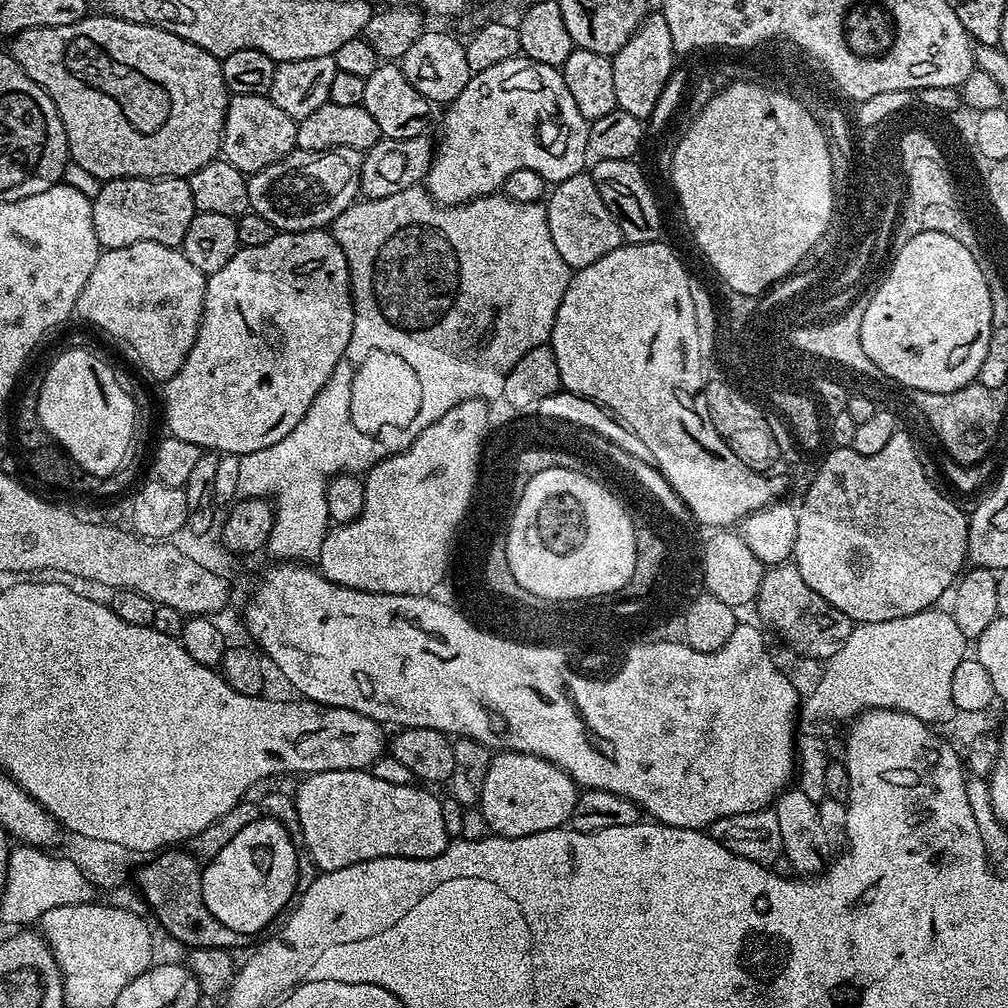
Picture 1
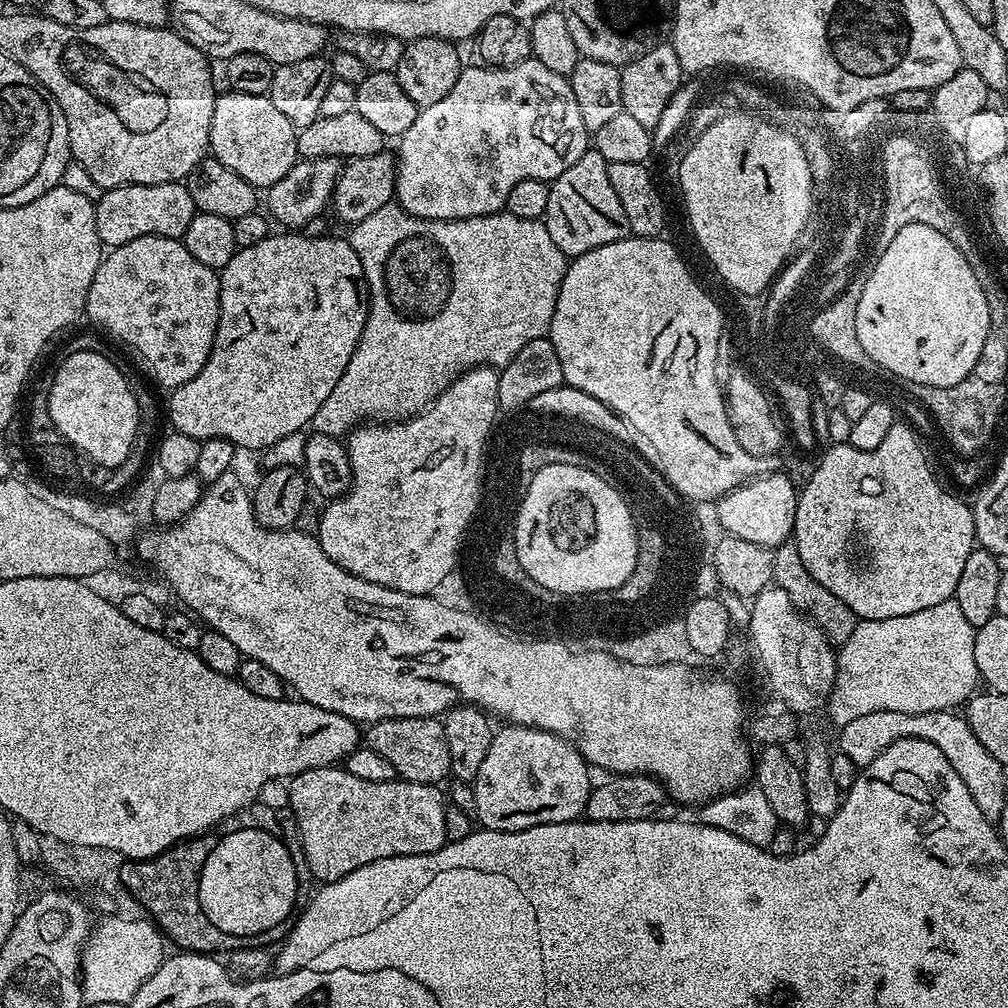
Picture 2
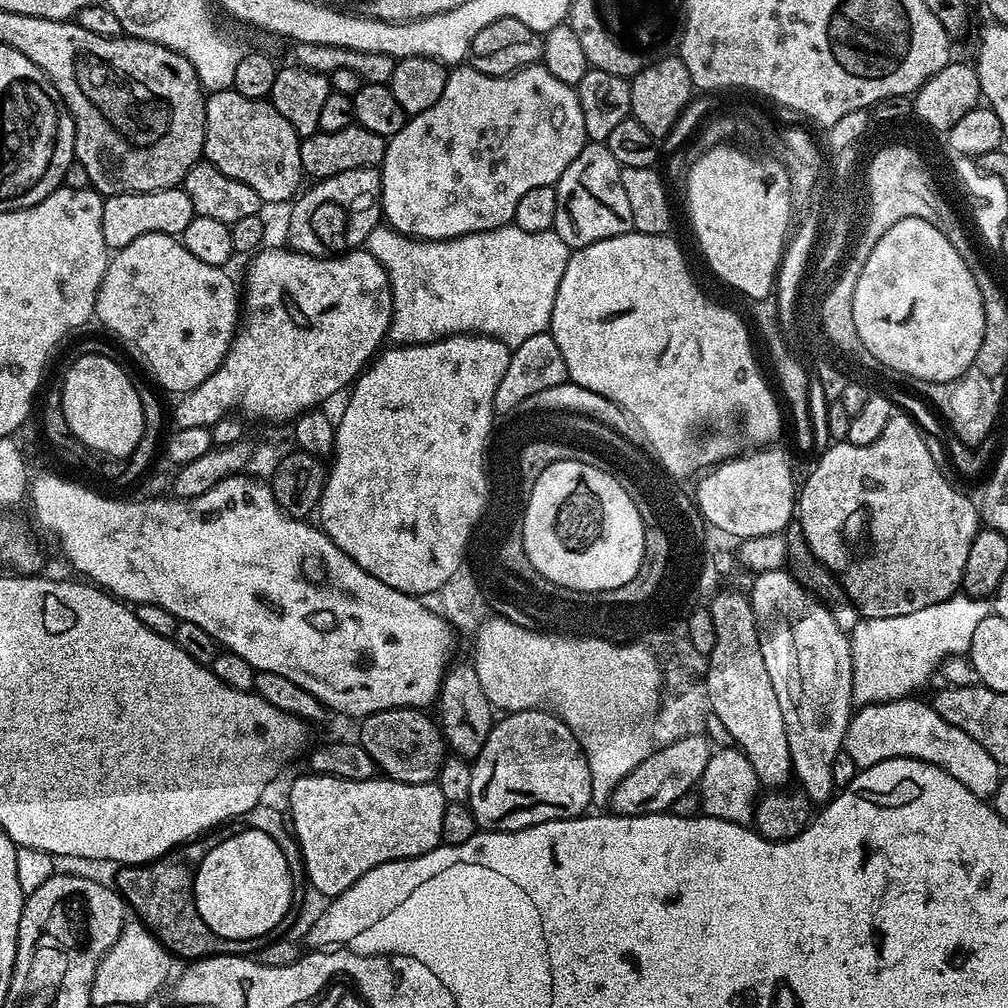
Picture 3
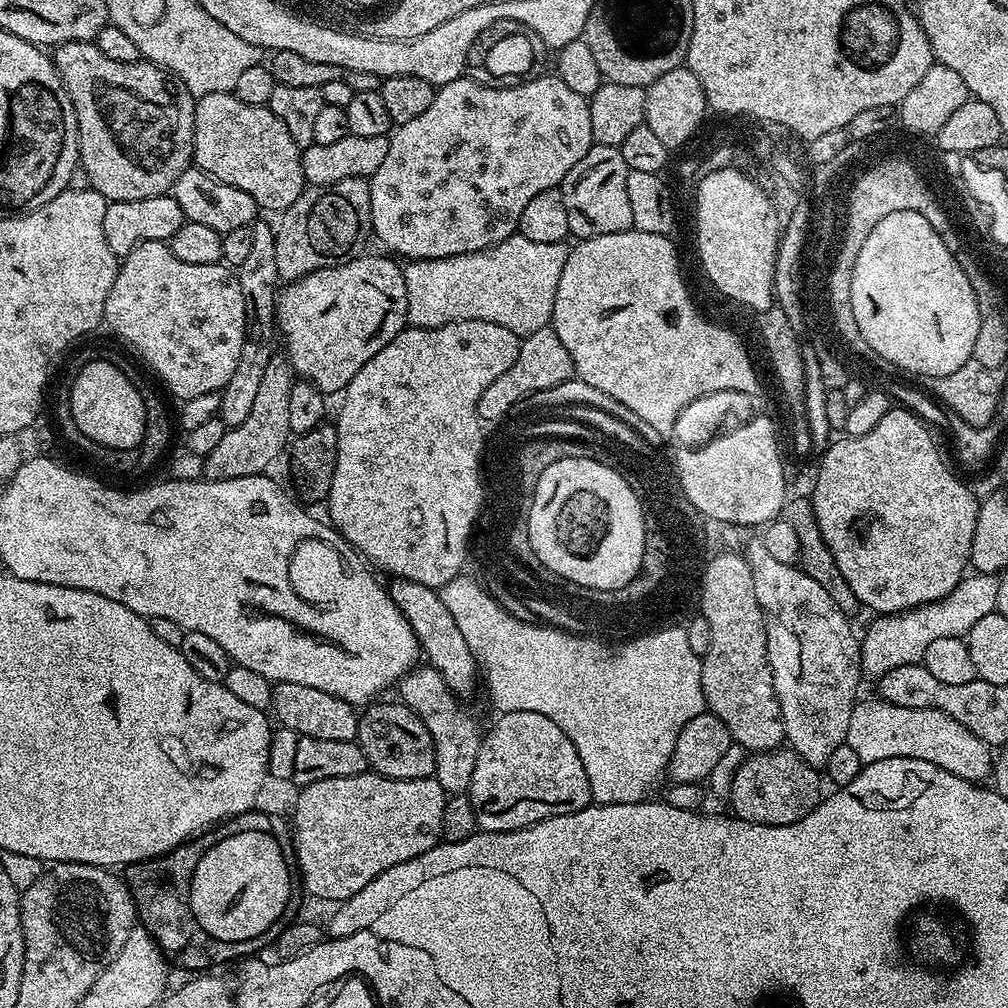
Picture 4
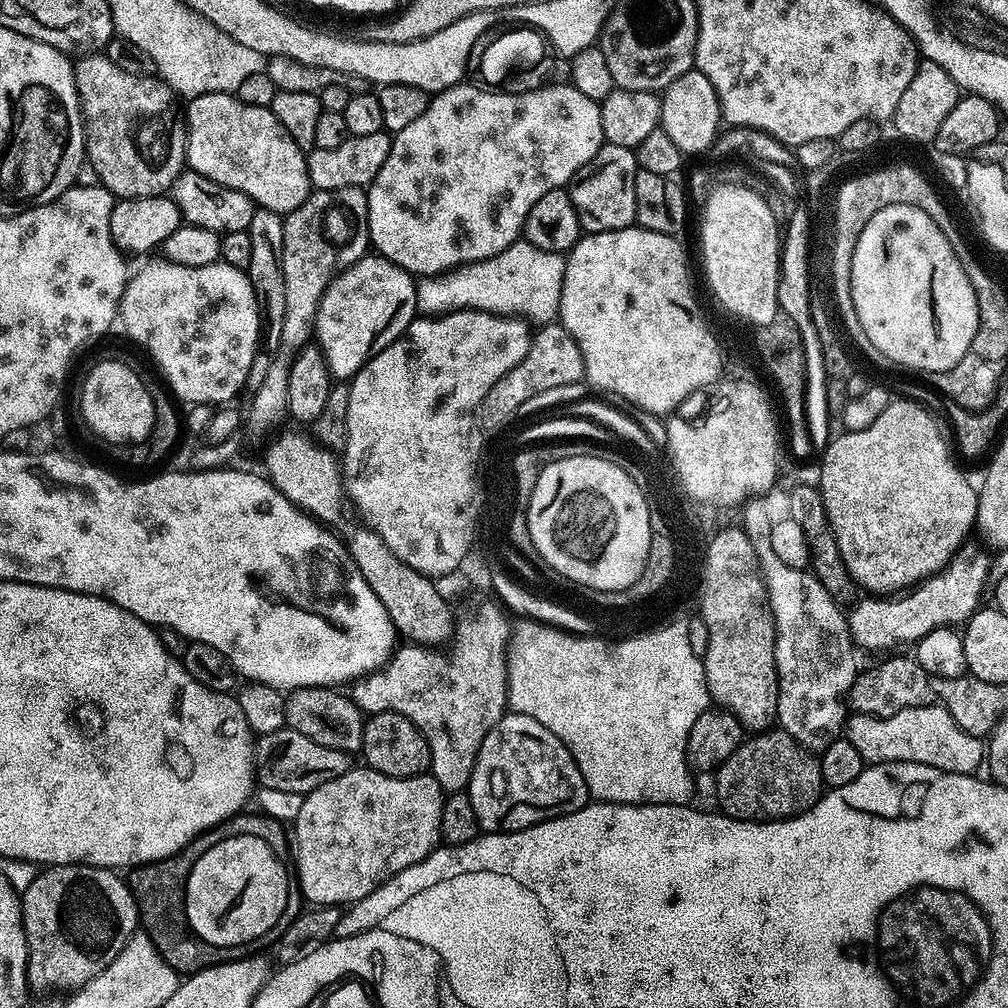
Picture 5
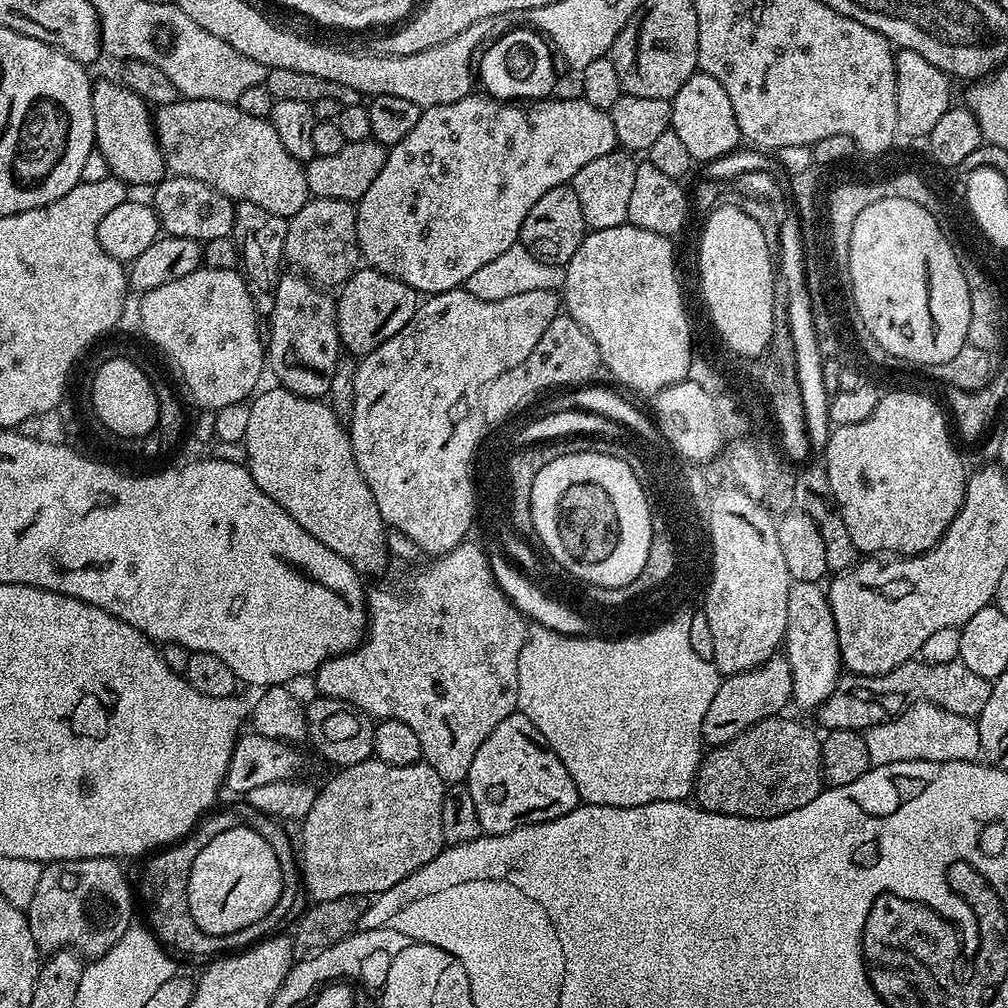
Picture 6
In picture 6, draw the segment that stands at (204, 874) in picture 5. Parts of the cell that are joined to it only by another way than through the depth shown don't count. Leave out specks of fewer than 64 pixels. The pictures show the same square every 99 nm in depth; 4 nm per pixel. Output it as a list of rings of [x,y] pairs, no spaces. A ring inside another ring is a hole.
[[[252,826],[236,830],[234,834],[217,836],[216,841],[201,852],[200,860],[195,860],[192,871],[192,912],[194,922],[203,924],[207,932],[232,932],[232,927],[254,924],[264,920],[276,908],[276,903],[282,900],[282,874],[285,869],[280,865],[272,844],[260,832],[255,832]]]

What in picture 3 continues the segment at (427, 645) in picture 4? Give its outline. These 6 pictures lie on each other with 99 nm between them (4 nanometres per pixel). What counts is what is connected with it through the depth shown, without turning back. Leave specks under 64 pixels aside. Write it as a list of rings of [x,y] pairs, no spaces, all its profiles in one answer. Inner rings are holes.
[[[453,663],[444,673],[444,680],[440,684],[438,705],[440,716],[438,723],[440,731],[444,733],[444,742],[452,748],[461,760],[473,761],[486,746],[486,738],[490,738],[490,730],[494,723],[494,709],[486,698],[486,690],[482,690],[482,682],[478,682],[478,674],[471,663]]]

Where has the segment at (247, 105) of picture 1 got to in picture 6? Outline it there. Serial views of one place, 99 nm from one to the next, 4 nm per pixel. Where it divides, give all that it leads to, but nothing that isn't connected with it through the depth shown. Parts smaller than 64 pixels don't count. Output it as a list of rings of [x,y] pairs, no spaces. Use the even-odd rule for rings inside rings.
[[[181,98],[173,104],[161,104],[155,109],[154,127],[169,173],[206,182],[213,190],[226,194],[233,202],[254,202],[254,206],[262,206],[262,210],[270,210],[270,214],[285,218],[302,210],[310,199],[304,164],[294,159],[286,151],[286,146],[282,146],[271,119],[242,114],[236,104]]]

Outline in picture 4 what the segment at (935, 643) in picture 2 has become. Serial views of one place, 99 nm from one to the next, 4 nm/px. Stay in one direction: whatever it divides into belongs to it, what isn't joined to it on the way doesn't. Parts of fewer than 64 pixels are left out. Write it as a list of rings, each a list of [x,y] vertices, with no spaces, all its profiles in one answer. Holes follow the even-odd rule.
[[[977,573],[964,577],[958,586],[934,603],[913,608],[911,612],[886,614],[876,619],[861,637],[861,669],[873,678],[879,678],[896,666],[921,663],[931,642],[939,638],[965,637],[979,618],[995,611],[998,594],[998,575]]]

